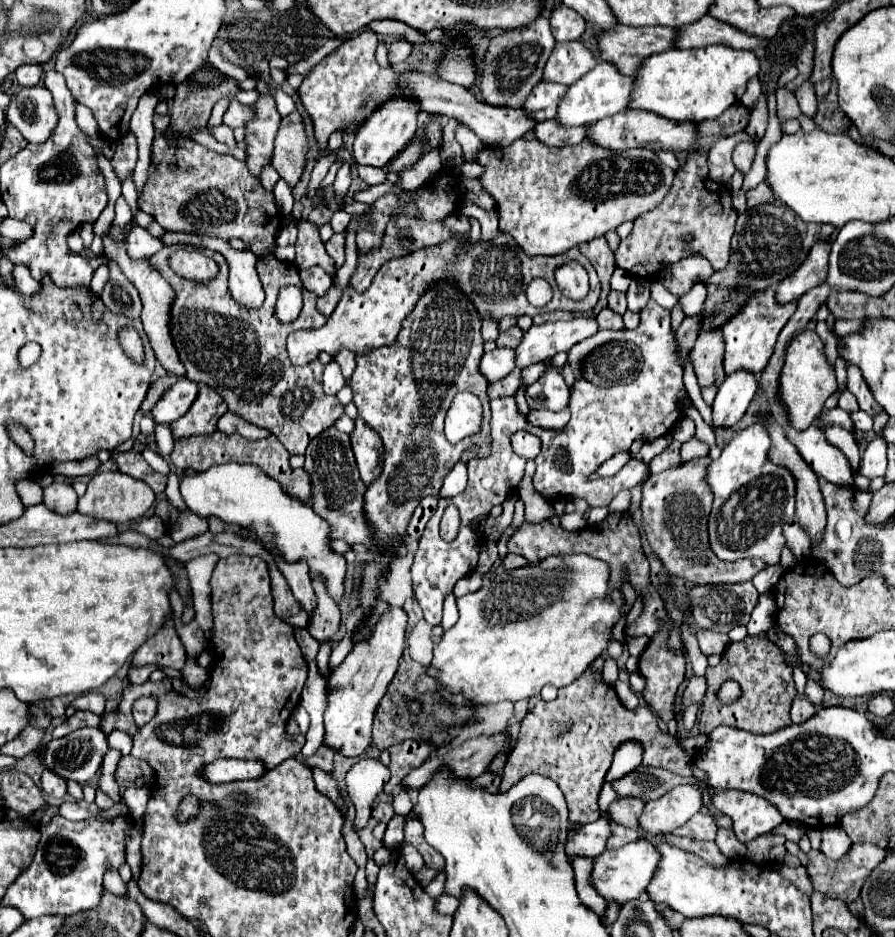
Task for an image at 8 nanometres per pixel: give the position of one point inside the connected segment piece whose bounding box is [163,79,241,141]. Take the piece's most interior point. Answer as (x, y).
(190, 111)

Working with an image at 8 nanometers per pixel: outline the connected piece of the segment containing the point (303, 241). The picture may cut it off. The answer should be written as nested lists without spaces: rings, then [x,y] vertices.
[[[301,221],[299,223],[299,235],[297,235],[295,249],[297,249],[295,265],[299,269],[307,269],[307,267],[319,265],[329,275],[335,273],[335,261],[327,255],[325,245],[323,245],[323,241],[319,237],[317,225],[313,225],[309,221]]]

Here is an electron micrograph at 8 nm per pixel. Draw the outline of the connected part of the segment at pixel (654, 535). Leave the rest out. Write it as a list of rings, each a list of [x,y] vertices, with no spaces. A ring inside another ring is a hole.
[[[711,457],[693,459],[687,463],[681,463],[675,469],[665,469],[657,475],[651,475],[643,483],[643,529],[647,535],[647,541],[655,555],[661,559],[663,567],[685,581],[689,585],[699,583],[743,583],[751,581],[763,567],[759,559],[741,559],[741,561],[721,561],[709,545],[707,535],[707,519],[713,505],[713,491],[707,483],[707,467],[711,463]]]

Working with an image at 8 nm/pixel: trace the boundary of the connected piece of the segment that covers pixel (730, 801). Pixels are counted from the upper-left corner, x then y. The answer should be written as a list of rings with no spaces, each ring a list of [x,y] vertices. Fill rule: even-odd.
[[[739,789],[715,791],[713,807],[733,819],[733,831],[743,843],[765,835],[775,825],[783,823],[783,815],[777,807],[767,803],[767,799]]]

